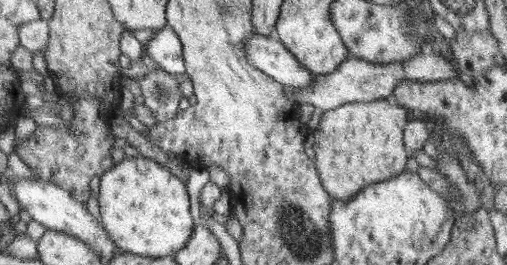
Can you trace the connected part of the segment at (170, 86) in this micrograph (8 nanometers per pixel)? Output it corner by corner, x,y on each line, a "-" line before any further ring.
151,71
137,82
142,93
140,101
150,108
157,121
169,121
180,111
181,83
171,73

